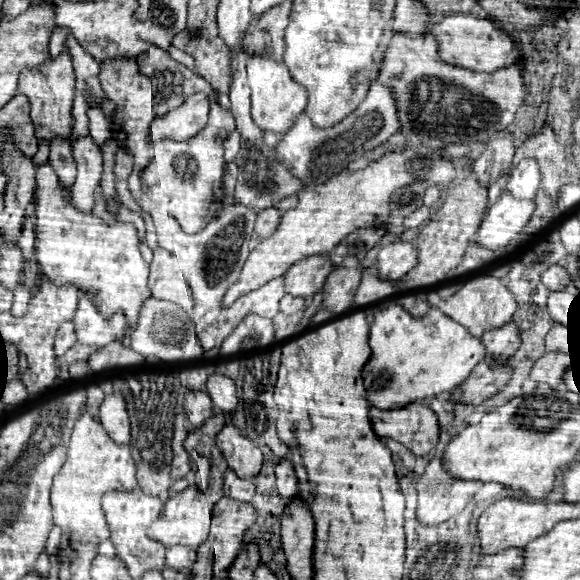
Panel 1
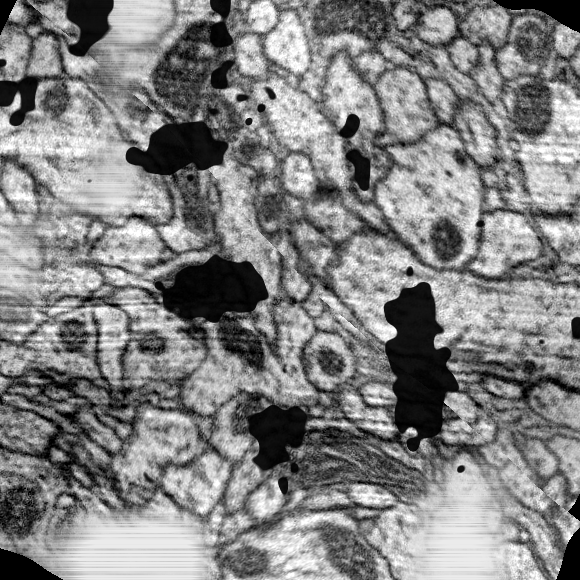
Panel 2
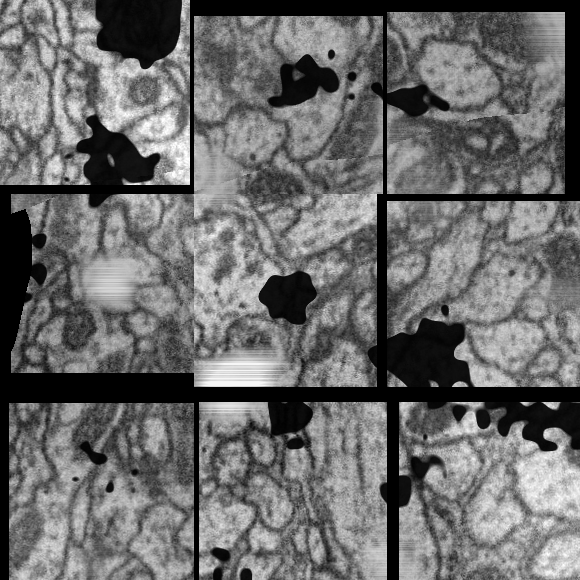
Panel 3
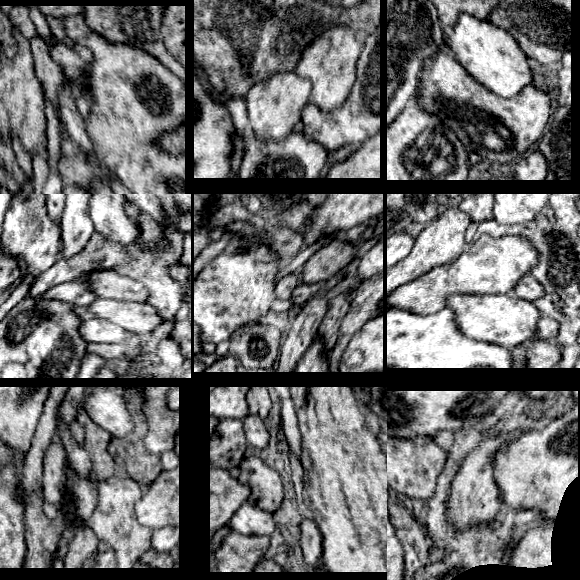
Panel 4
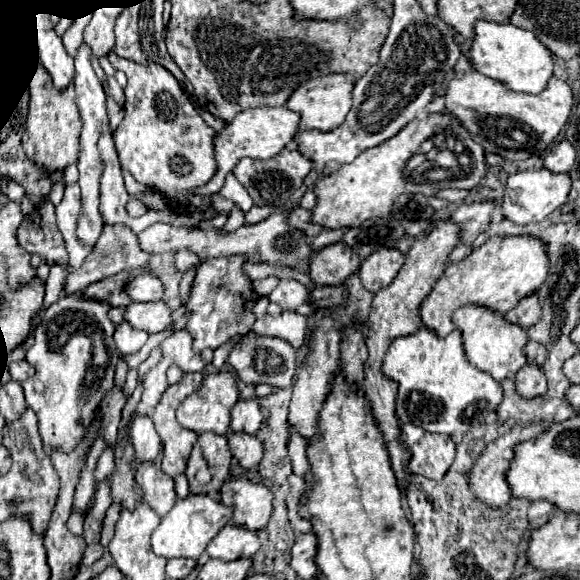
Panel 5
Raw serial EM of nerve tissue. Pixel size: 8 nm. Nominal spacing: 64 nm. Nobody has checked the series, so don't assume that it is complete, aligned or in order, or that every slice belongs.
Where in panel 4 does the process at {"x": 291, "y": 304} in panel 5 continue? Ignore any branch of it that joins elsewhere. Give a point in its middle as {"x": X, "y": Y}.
{"x": 285, "y": 287}

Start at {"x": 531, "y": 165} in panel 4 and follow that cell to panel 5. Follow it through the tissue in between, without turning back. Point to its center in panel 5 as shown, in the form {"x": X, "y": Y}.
{"x": 560, "y": 159}

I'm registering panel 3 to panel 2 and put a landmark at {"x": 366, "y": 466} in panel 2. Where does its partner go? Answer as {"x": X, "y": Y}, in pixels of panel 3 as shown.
{"x": 179, "y": 421}

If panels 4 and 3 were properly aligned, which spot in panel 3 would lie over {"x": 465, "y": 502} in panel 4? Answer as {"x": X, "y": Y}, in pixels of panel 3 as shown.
{"x": 497, "y": 503}

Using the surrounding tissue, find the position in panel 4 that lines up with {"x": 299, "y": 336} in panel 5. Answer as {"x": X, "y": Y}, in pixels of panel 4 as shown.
{"x": 287, "y": 328}

